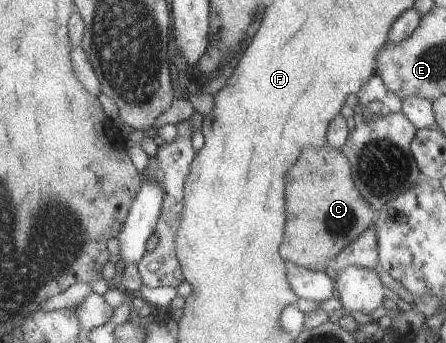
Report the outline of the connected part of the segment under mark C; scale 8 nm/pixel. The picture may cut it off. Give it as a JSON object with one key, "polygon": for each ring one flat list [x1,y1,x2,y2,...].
{"polygon":[[329,143,320,148,313,145,302,150,297,165,290,169,290,187,286,187,286,195,290,195,288,215,290,223,286,225,285,241,281,245,282,257,288,263,319,271,326,269,355,239,372,227,379,216,375,207,368,203,361,194,353,176,353,165,341,148,332,147]]}

